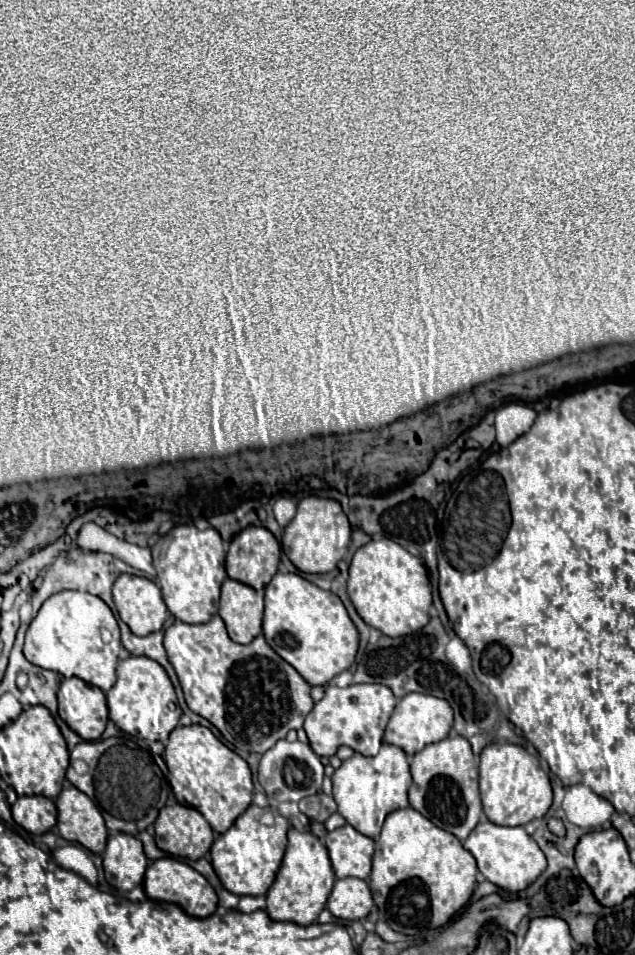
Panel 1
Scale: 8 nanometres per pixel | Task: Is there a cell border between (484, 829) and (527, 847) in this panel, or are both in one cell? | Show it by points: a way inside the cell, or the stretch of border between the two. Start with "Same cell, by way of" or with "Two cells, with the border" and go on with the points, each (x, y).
Same cell, by way of (491, 830)

